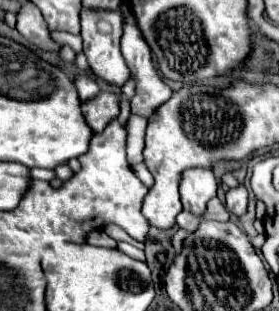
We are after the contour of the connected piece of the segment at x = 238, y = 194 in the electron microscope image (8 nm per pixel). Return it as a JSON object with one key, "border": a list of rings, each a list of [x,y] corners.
{"border":[[[239,186],[239,188],[229,190],[229,192],[227,192],[227,202],[225,202],[225,204],[227,204],[227,210],[229,210],[231,214],[243,216],[243,214],[247,212],[247,204],[249,204],[245,186]]]}

